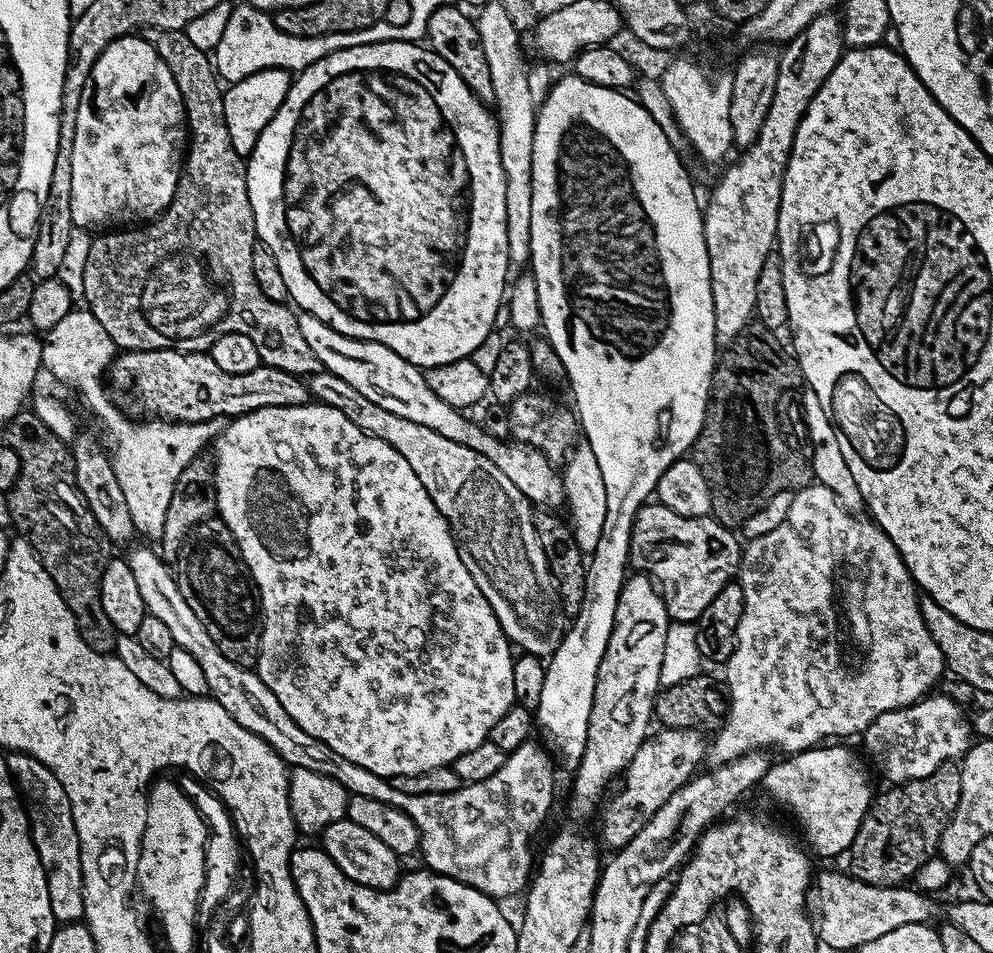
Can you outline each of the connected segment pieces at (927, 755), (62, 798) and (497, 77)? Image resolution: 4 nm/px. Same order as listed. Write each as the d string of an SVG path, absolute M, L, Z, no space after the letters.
M930 694L905 708L880 712L861 733L869 760L891 785L928 777L941 765L963 759L974 743L974 729L965 709L952 697Z
M8 752L8 772L16 786L28 816L28 828L38 850L42 870L46 874L46 890L50 890L50 910L57 925L75 924L84 920L84 887L82 886L82 854L78 842L78 830L74 826L74 814L70 798L58 778L38 758L25 752Z
M491 2L475 17L482 38L482 50L490 65L490 82L494 82L494 112L500 125L500 157L506 178L506 242L508 263L513 269L530 260L530 198L532 197L532 147L538 107L530 98L527 81L529 69L520 53L522 32L515 28L510 15L497 2Z

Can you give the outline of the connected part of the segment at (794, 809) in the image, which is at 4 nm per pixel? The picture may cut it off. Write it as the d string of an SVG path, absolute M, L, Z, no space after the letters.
M832 742L785 755L785 760L769 763L762 781L762 788L782 807L788 808L789 814L800 823L808 839L807 847L820 856L840 856L843 852L845 855L874 803L867 770L850 749L840 744L843 743Z

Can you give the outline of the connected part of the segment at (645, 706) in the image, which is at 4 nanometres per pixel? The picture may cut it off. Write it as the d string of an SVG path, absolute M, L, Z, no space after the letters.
M647 574L629 575L625 579L624 588L620 591L618 610L614 614L614 630L610 634L606 654L602 654L602 662L598 666L594 702L590 706L590 726L586 734L586 750L582 754L582 762L574 769L576 781L572 784L572 797L568 800L568 812L576 820L584 820L587 816L594 815L595 812L597 815L605 799L604 791L607 790L608 783L612 779L615 781L623 773L628 767L630 758L638 754L638 746L642 746L642 742L650 735L648 723L653 723L656 698L661 689L659 675L669 623L664 598L660 595L652 577Z

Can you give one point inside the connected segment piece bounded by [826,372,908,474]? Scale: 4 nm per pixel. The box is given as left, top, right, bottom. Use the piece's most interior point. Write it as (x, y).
(872, 432)

